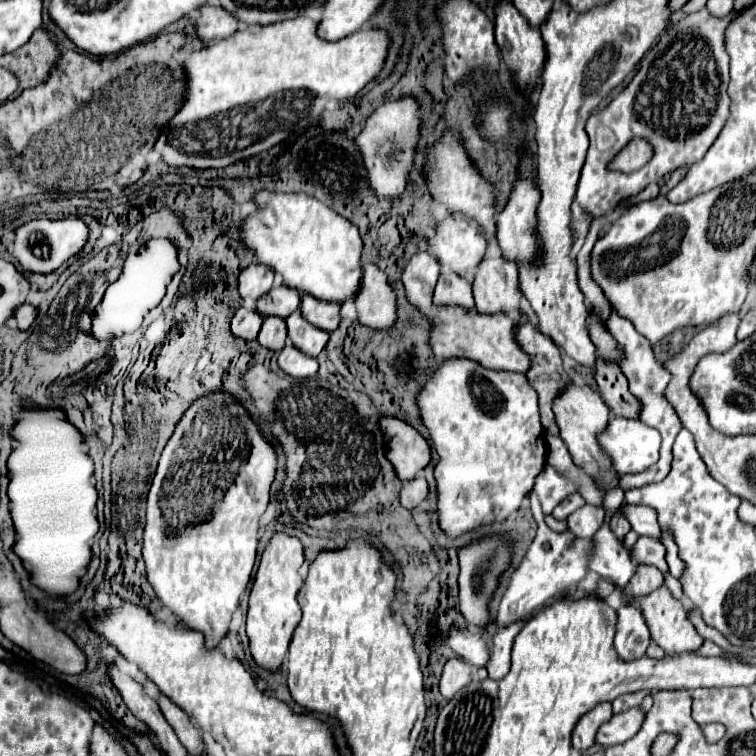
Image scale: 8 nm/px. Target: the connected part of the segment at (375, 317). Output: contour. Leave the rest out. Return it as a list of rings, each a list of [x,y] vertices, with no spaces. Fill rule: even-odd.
[[[365,264],[363,270],[363,290],[359,290],[359,298],[355,298],[359,322],[375,330],[389,330],[397,322],[395,288],[375,264]]]

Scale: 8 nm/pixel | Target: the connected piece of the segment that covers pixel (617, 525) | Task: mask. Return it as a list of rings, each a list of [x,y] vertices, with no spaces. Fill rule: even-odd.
[[[615,514],[613,518],[611,518],[611,522],[609,522],[609,526],[611,526],[611,530],[613,530],[613,534],[617,536],[617,540],[625,540],[625,536],[629,534],[629,530],[631,530],[631,524],[621,516],[621,514]]]

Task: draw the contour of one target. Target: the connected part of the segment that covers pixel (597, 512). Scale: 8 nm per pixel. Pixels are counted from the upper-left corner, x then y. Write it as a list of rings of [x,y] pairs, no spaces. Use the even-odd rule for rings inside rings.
[[[589,504],[575,510],[575,514],[567,518],[569,530],[575,534],[575,538],[591,538],[603,526],[603,522],[605,522],[605,510]]]

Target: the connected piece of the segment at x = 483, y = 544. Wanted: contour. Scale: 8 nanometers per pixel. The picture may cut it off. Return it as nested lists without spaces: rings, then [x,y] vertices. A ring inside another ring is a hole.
[[[485,538],[479,542],[473,542],[471,546],[459,550],[459,564],[461,564],[461,574],[459,574],[459,602],[461,602],[461,612],[467,620],[469,626],[483,626],[489,622],[489,612],[487,612],[487,602],[497,588],[497,578],[499,574],[509,566],[511,562],[511,552],[505,542],[499,538]]]

